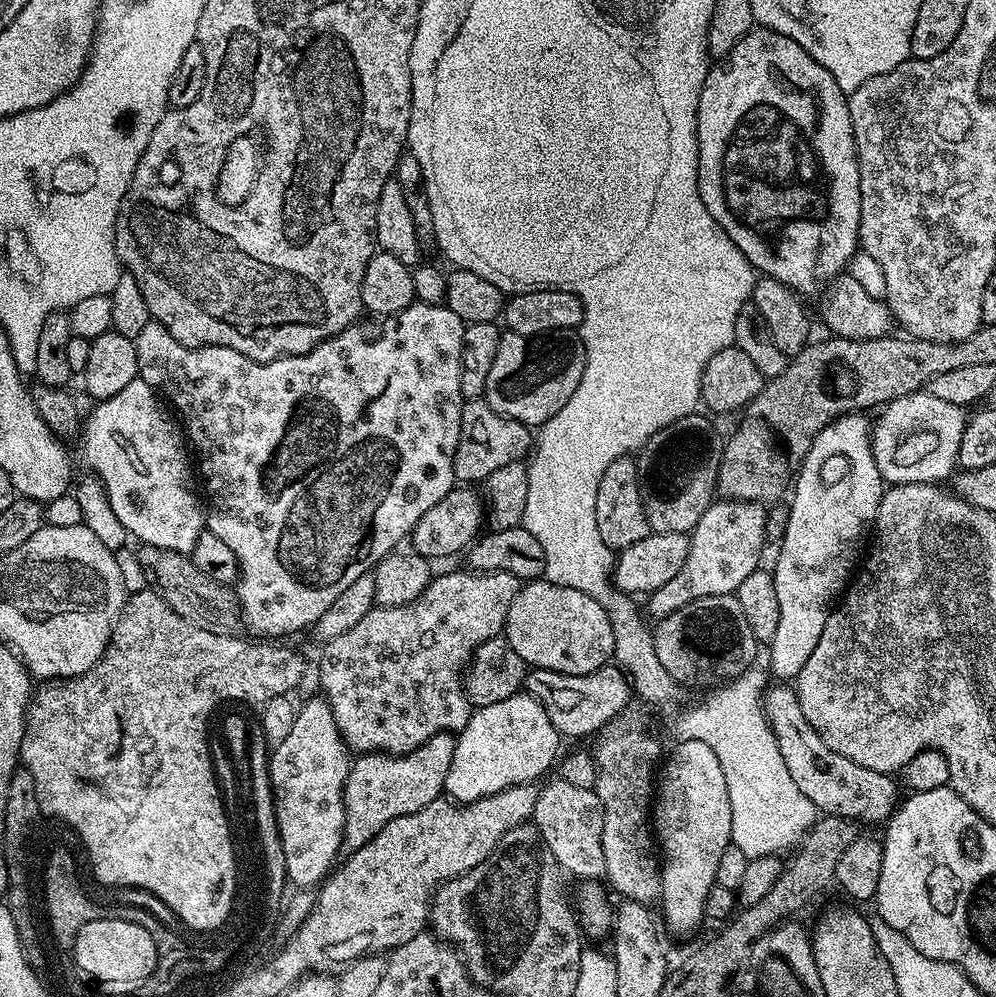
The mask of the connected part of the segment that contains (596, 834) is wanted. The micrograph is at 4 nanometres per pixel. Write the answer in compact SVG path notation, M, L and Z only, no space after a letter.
M553 778L548 785L543 785L538 794L538 802L532 811L532 820L539 839L554 854L556 863L565 873L572 876L580 876L581 879L595 880L604 876L606 870L606 854L602 848L602 830L604 829L604 807L598 798L595 788L583 788L574 786L559 778Z

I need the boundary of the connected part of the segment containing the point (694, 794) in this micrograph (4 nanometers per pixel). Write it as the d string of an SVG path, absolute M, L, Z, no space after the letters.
M681 739L679 743L680 745L669 756L667 753L659 769L658 783L654 788L654 807L651 809L650 816L654 821L654 836L662 853L658 904L659 907L664 907L663 923L666 928L668 923L668 928L672 932L692 932L700 923L705 923L706 894L710 894L710 890L716 884L722 850L726 850L732 843L732 823L730 822L730 794L726 790L726 774L722 774L722 766L714 750L710 750L706 742L697 740Z

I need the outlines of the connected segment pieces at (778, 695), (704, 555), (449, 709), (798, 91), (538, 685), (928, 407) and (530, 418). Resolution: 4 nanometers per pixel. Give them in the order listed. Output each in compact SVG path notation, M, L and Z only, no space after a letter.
M784 682L769 687L764 693L764 713L778 742L782 762L786 762L786 770L790 770L790 778L794 778L798 790L810 798L817 813L841 816L861 825L883 825L891 818L898 807L897 781L889 773L866 770L866 766L858 766L858 762L850 762L850 758L842 758L842 754L830 750L830 746L818 738L818 730L806 722L798 706L795 687Z
M717 499L698 518L698 526L694 526L688 536L690 554L686 554L686 566L666 582L658 591L647 597L647 615L652 618L674 614L686 602L694 602L694 598L710 598L710 594L734 594L742 581L754 574L761 567L760 555L764 552L766 541L765 505L754 504L751 500Z
M463 571L433 575L427 590L406 606L373 606L358 626L323 645L321 693L334 714L344 743L353 753L402 756L439 732L459 734L470 722L474 709L464 691L468 662L482 642L503 633L510 602L520 593L522 581L509 572Z
M763 26L753 27L752 31L746 34L746 38L742 38L742 42L738 42L738 46L730 50L728 56L717 59L709 67L706 82L702 86L702 94L698 98L696 141L698 194L702 194L706 210L710 210L710 218L718 222L718 226L722 226L726 234L730 234L730 242L734 242L734 246L738 246L738 250L746 254L746 258L757 273L774 278L801 297L809 298L808 296L814 295L816 291L819 293L821 289L831 284L847 269L860 243L860 175L848 96L838 86L838 82L834 82L830 70L814 62L814 58L810 58L810 54L806 54L806 50L802 50L802 46L794 42L794 38L786 38L786 34L778 34Z
M607 664L586 675L562 674L545 668L532 668L524 678L524 688L550 714L550 722L561 737L582 738L602 729L632 699L631 681L619 665Z
M921 390L891 400L880 414L872 426L872 453L889 485L935 484L947 481L957 471L958 446L969 418L965 409Z
M505 331L498 342L498 354L494 354L494 366L490 366L490 375L486 377L486 390L483 399L498 414L514 418L529 426L545 424L566 402L570 402L570 394L578 390L578 382L582 382L582 370L586 366L586 344L576 334L545 334L531 338L517 332Z

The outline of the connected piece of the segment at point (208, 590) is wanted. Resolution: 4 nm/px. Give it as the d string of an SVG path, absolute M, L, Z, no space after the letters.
M149 544L139 550L136 560L148 579L147 587L158 593L175 612L182 614L186 622L194 622L194 626L202 626L202 630L210 630L210 634L235 636L241 631L240 605L229 585L214 582L214 578L202 574L202 570L194 566L191 555Z

